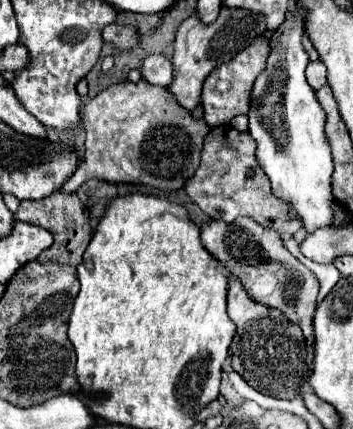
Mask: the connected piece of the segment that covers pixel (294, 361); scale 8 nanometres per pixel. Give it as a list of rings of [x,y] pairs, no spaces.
[[[229,274],[227,314],[237,326],[237,334],[229,348],[233,370],[239,372],[249,386],[267,396],[295,398],[301,392],[301,386],[309,378],[307,348],[301,328],[291,324],[279,310],[267,308],[251,300],[245,288],[239,284],[239,280],[231,274]]]

